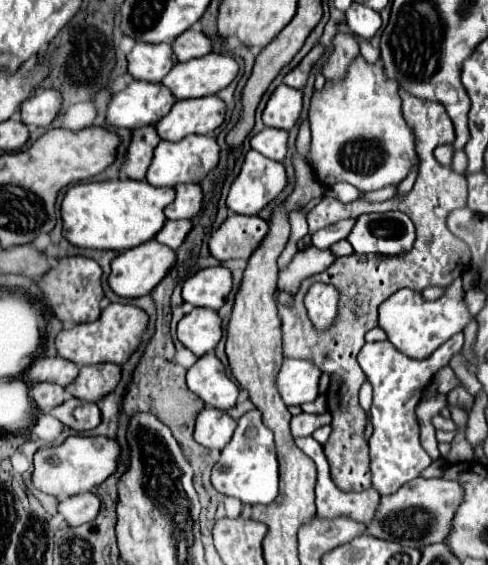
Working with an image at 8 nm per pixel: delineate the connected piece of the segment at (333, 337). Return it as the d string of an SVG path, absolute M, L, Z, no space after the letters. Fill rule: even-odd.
M419 148L419 158L421 158L421 164L419 164L419 174L417 174L417 180L415 180L415 186L409 194L403 196L395 196L391 200L385 200L385 202L379 202L379 204L369 204L365 206L363 202L349 202L349 204L341 204L337 200L331 200L331 198L325 198L321 204L317 204L307 220L309 220L309 234L315 234L317 230L325 228L327 224L333 224L337 220L343 220L347 218L349 214L361 214L361 212L383 212L383 210L399 210L399 212L405 212L415 228L417 228L417 240L413 244L413 248L405 254L399 254L399 256L359 256L359 254L353 254L353 256L341 256L337 258L325 272L321 272L319 276L311 276L307 278L299 292L295 294L295 302L293 306L283 306L283 304L277 304L277 310L279 310L279 318L281 318L281 324L283 324L283 356L285 358L303 358L303 360L311 360L315 362L315 366L329 374L331 378L331 384L329 384L329 390L327 390L327 410L329 414L333 416L333 422L331 422L331 436L327 440L327 444L323 446L325 448L325 456L329 460L329 466L331 466L331 478L333 482L341 488L341 490L347 490L347 492L361 492L361 490L367 490L369 488L369 482L371 482L371 476L369 476L369 458L367 458L367 440L365 440L365 426L367 426L367 414L365 410L359 406L357 402L357 392L361 388L361 384L365 382L365 374L363 370L359 368L357 364L357 354L361 350L361 346L365 344L365 332L375 328L377 326L377 308L383 300L387 300L391 294L395 294L397 290L401 288L411 288L415 292L423 292L427 286L449 286L457 276L461 276L465 272L465 268L469 266L471 262L471 254L469 254L469 248L463 240L459 240L457 236L453 236L445 224L445 218L451 210L459 208L459 206L467 206L468 198L468 184L465 176L459 176L451 166L441 166L435 156L433 156L433 150L429 148ZM315 282L323 282L323 284L333 284L339 292L339 306L337 306L337 320L323 332L319 332L309 320L307 320L307 310L303 306L303 298L305 298L305 292L309 290L311 284Z

